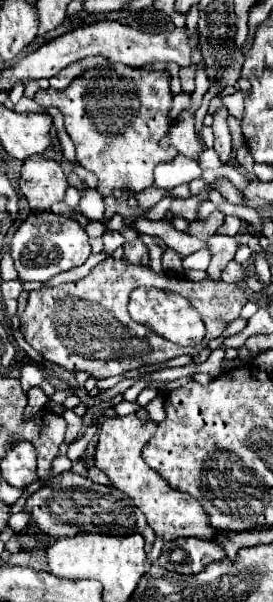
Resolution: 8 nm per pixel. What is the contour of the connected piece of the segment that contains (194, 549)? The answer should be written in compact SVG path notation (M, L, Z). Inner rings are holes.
M177 539L177 547L187 551L187 561L183 563L171 563L165 555L159 557L159 565L163 565L167 571L177 571L183 575L197 575L201 573L209 563L221 561L225 557L225 551L215 545L213 541L203 541L203 539Z

